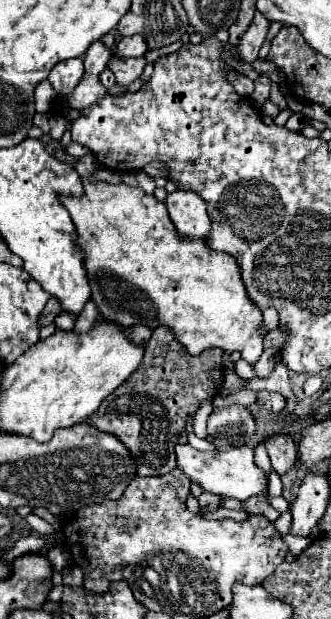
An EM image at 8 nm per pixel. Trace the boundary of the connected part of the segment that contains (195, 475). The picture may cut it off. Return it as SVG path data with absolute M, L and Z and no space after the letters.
M179 444L175 446L175 456L177 456L177 468L191 480L197 482L203 492L217 494L217 496L229 496L245 502L251 496L257 494L267 494L267 478L261 468L255 466L253 462L253 450L247 446L239 446L227 452L221 450L195 450L189 444Z

